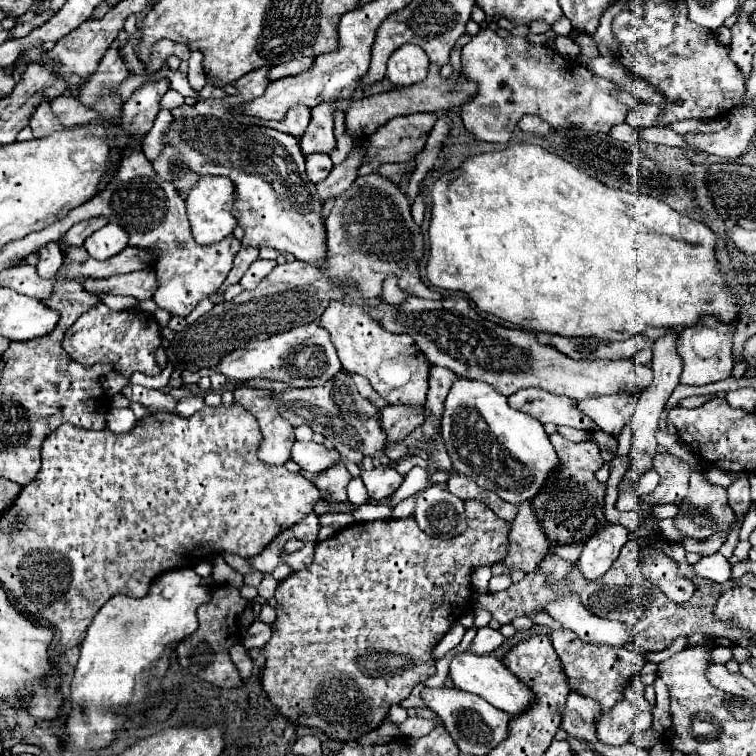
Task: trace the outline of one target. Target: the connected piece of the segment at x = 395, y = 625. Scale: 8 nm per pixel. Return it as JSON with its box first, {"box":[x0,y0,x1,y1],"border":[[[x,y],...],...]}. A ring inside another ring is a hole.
{"box":[261,501,509,743],"border":[[[465,501],[465,513],[467,513],[467,531],[461,533],[461,537],[453,537],[449,541],[441,541],[435,537],[429,537],[421,529],[417,529],[417,523],[411,517],[405,519],[381,519],[381,521],[367,521],[367,523],[353,523],[349,527],[343,527],[337,531],[329,541],[315,543],[315,557],[313,563],[297,573],[291,573],[285,581],[277,585],[275,599],[277,599],[277,617],[271,625],[273,637],[263,647],[265,653],[265,669],[261,677],[261,687],[267,693],[273,707],[289,721],[305,727],[313,727],[323,731],[329,739],[341,741],[341,743],[355,743],[357,739],[365,737],[373,729],[377,729],[383,719],[387,717],[387,711],[391,705],[401,703],[409,697],[411,689],[429,677],[435,675],[435,659],[433,649],[435,645],[445,637],[445,633],[453,627],[453,623],[471,611],[473,605],[473,591],[471,591],[471,573],[475,567],[491,567],[505,559],[507,547],[509,547],[509,523],[497,517],[487,505],[479,501]]]}

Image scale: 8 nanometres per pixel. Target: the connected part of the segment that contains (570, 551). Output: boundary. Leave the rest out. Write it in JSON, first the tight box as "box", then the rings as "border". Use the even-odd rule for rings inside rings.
{"box":[553,541,585,561],"border":[[[575,541],[575,545],[557,545],[557,549],[553,553],[559,555],[559,557],[565,557],[569,561],[577,561],[583,545],[585,545],[585,541]]]}

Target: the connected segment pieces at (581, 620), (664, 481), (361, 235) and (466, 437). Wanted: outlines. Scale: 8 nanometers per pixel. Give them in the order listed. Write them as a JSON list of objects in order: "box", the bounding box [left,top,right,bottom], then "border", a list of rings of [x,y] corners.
[{"box":[547,595,631,647],"border":[[[563,595],[547,607],[547,613],[559,621],[565,629],[579,635],[589,643],[607,643],[613,647],[625,647],[631,641],[627,627],[619,621],[601,619],[591,615],[577,599],[577,595]]]},{"box":[647,453,691,503],"border":[[[657,453],[653,463],[655,463],[657,473],[661,475],[661,487],[647,501],[649,503],[681,501],[689,489],[689,473],[691,473],[689,463],[681,461],[679,457],[669,455],[669,453]]]},{"box":[169,173,441,369],"border":[[[369,173],[365,177],[357,177],[355,183],[351,185],[349,191],[337,197],[335,207],[331,209],[331,215],[327,217],[327,267],[319,269],[303,261],[293,261],[293,263],[281,263],[277,265],[265,281],[253,291],[243,291],[237,295],[233,301],[225,301],[221,305],[215,305],[207,315],[197,319],[193,325],[189,325],[185,331],[177,333],[175,343],[169,347],[169,359],[173,365],[177,363],[195,363],[199,369],[209,369],[215,367],[227,353],[231,353],[237,347],[245,347],[255,339],[269,339],[275,333],[289,331],[293,327],[301,327],[305,323],[319,323],[321,313],[327,309],[329,301],[341,301],[343,289],[337,285],[337,281],[351,279],[357,283],[357,289],[361,291],[363,297],[381,297],[381,285],[385,277],[395,275],[401,289],[413,297],[421,299],[439,299],[441,295],[427,287],[421,277],[417,263],[423,259],[425,245],[423,245],[423,233],[421,227],[413,221],[411,217],[411,205],[407,197],[401,193],[401,189],[387,181],[385,177],[377,173]]]},{"box":[441,377,561,505],"border":[[[459,377],[453,383],[453,389],[445,399],[441,437],[457,473],[475,479],[477,485],[481,485],[487,491],[495,491],[503,501],[513,505],[519,505],[521,501],[531,501],[541,491],[541,485],[545,485],[549,469],[557,469],[557,465],[561,465],[543,425],[537,423],[533,417],[511,409],[507,405],[507,397],[503,397],[491,385],[481,381]]]}]

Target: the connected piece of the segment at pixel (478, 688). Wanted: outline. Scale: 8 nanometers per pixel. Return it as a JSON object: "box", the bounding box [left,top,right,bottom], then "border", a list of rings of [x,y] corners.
{"box":[449,651,535,717],"border":[[[461,651],[451,661],[449,675],[451,675],[457,689],[479,695],[485,701],[489,701],[493,707],[497,707],[513,717],[525,713],[525,709],[529,709],[535,701],[533,691],[519,677],[513,677],[513,673],[509,673],[509,669],[505,669],[505,663],[493,655],[473,655],[473,653]]]}

